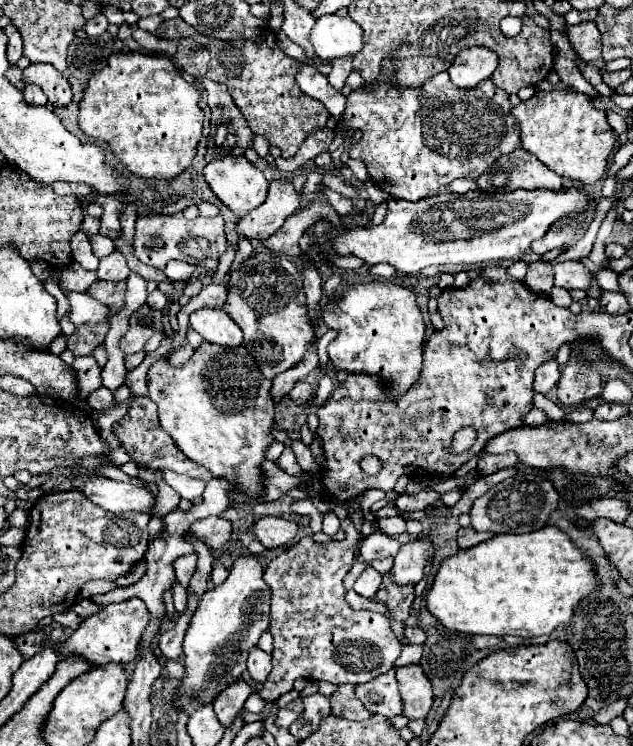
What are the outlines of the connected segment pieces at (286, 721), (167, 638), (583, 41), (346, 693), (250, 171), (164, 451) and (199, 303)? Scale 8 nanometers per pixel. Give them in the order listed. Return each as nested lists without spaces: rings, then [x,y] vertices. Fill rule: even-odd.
[[[296,699],[296,701],[292,701],[290,705],[286,705],[284,709],[280,709],[278,713],[276,713],[276,719],[274,719],[274,725],[276,727],[284,727],[284,729],[288,729],[300,715],[302,715],[302,699]]]
[[[188,595],[188,607],[184,613],[180,613],[176,617],[176,625],[168,631],[160,631],[160,637],[158,637],[158,647],[162,649],[162,653],[168,657],[168,659],[178,659],[182,655],[182,641],[184,641],[184,633],[188,629],[188,623],[200,603],[200,595]]]
[[[594,21],[580,23],[576,27],[568,27],[568,39],[584,61],[592,63],[592,61],[600,59],[600,55],[598,55],[600,53],[600,31]]]
[[[338,685],[336,693],[330,697],[330,703],[332,703],[334,715],[354,719],[354,721],[362,721],[362,719],[372,717],[372,713],[356,699],[354,685]]]
[[[242,155],[242,157],[224,157],[224,159],[216,159],[210,161],[204,167],[204,179],[208,183],[208,187],[212,189],[212,193],[228,207],[232,209],[234,215],[242,217],[248,211],[260,207],[268,195],[268,181],[264,179],[264,175]]]
[[[134,397],[132,403],[130,403],[128,413],[114,423],[112,431],[118,437],[118,441],[124,447],[124,451],[130,455],[130,459],[138,467],[160,469],[160,471],[170,469],[170,471],[176,471],[176,473],[182,473],[182,475],[188,475],[188,477],[194,477],[194,479],[202,479],[202,481],[210,481],[212,479],[212,473],[206,467],[202,467],[202,465],[194,463],[192,459],[188,459],[176,447],[176,443],[172,443],[172,439],[168,439],[168,433],[158,423],[156,403],[152,403],[152,399],[148,399],[148,397]]]
[[[212,283],[212,285],[206,285],[200,295],[192,297],[190,303],[184,305],[184,307],[180,309],[180,313],[178,313],[180,329],[186,331],[186,327],[188,327],[188,315],[190,315],[192,311],[200,309],[200,307],[218,307],[218,309],[222,309],[222,305],[226,303],[226,297],[228,297],[228,291],[226,291],[226,289],[228,289],[226,285],[214,285],[214,283]]]

